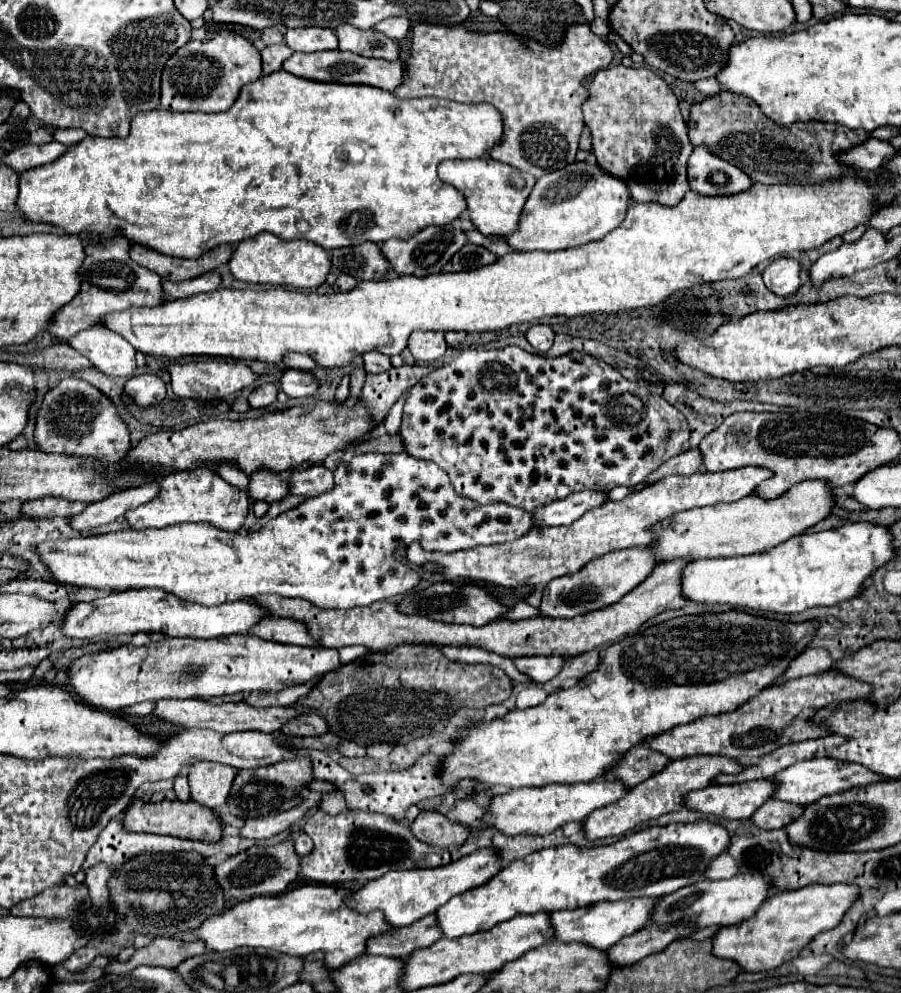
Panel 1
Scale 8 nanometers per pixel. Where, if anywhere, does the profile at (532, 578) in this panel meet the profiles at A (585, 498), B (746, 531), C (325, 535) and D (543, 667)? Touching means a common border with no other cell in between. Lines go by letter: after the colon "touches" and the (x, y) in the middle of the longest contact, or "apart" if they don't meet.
A: touches (575, 521)
B: touches (691, 509)
C: touches (464, 548)
D: apart

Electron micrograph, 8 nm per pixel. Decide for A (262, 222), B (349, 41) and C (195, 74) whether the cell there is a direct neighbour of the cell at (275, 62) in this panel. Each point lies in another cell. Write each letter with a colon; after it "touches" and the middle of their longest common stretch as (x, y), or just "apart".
A: touches (272, 72)
B: apart
C: touches (261, 62)

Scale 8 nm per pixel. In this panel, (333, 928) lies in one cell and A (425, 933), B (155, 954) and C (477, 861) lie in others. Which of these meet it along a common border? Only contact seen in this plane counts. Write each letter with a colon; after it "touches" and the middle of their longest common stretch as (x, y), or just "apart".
A: touches (375, 935)
B: touches (201, 942)
C: touches (367, 912)

